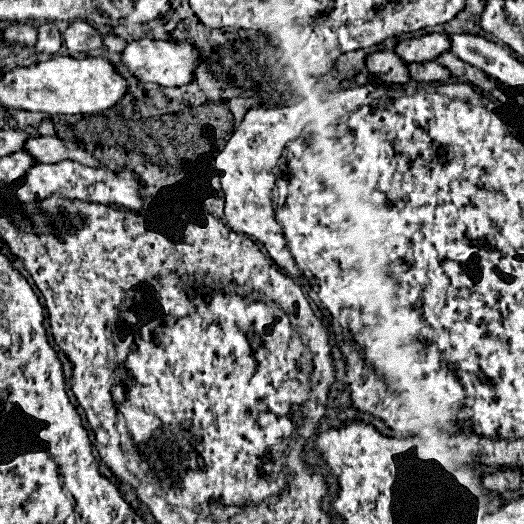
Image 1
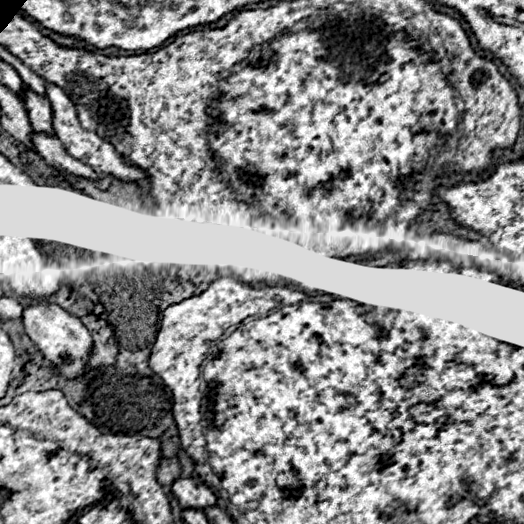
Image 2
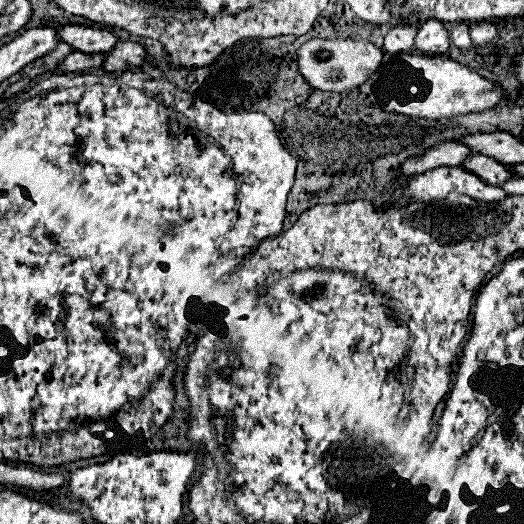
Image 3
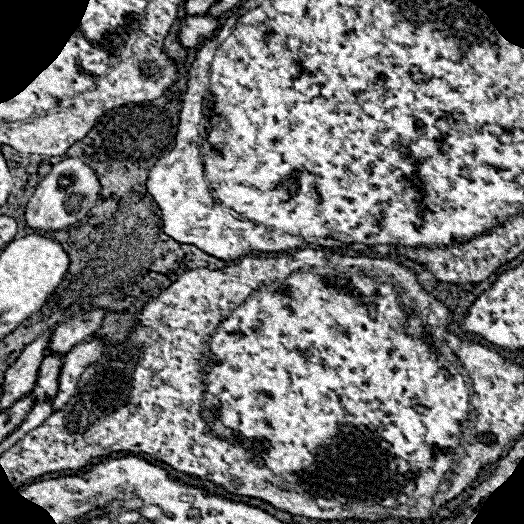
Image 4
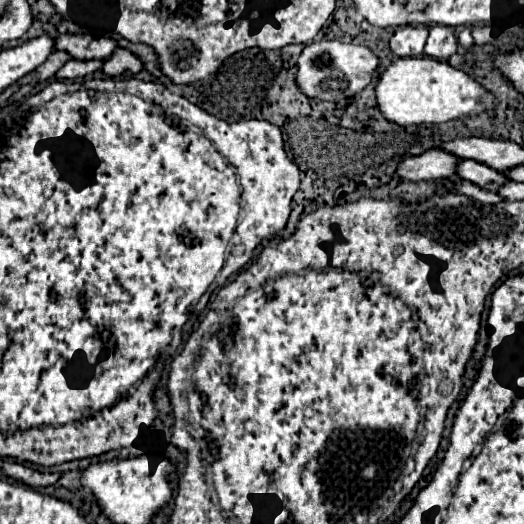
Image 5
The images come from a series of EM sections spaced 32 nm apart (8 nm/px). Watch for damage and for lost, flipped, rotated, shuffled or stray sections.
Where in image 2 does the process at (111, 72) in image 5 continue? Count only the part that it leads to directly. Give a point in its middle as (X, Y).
(192, 491)

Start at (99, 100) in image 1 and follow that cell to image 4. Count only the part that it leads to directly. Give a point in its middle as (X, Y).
(30, 268)

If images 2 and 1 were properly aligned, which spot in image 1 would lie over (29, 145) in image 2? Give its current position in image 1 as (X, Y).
(39, 136)

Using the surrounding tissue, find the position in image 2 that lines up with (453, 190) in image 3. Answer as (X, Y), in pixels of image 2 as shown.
(82, 130)

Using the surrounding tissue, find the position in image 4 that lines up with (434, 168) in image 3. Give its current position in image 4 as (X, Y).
(77, 341)

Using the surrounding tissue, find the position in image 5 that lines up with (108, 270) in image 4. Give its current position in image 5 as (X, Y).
(367, 150)

